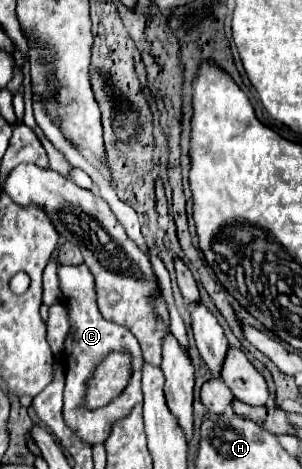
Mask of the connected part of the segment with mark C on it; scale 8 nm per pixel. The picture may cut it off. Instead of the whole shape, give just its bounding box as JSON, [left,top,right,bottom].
[57,264,143,446]

